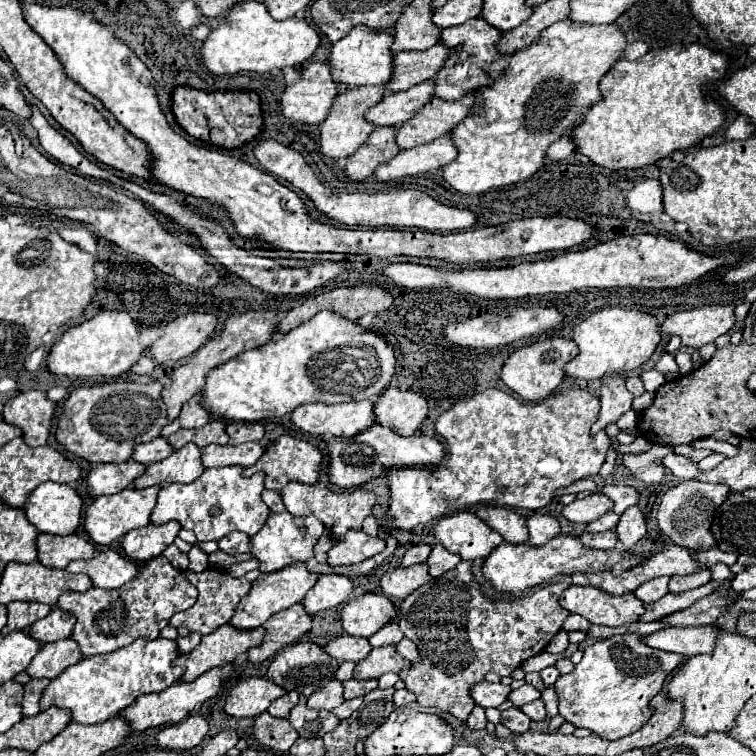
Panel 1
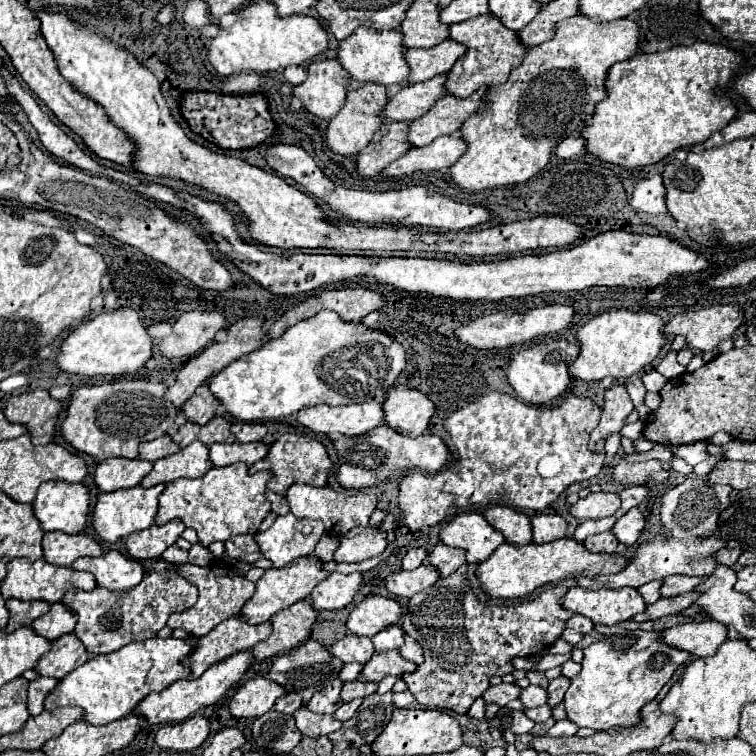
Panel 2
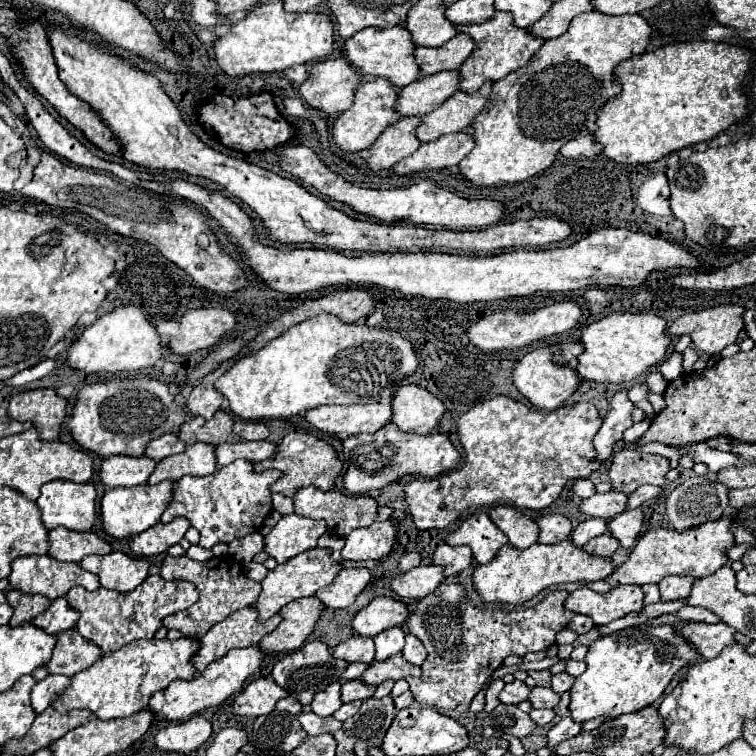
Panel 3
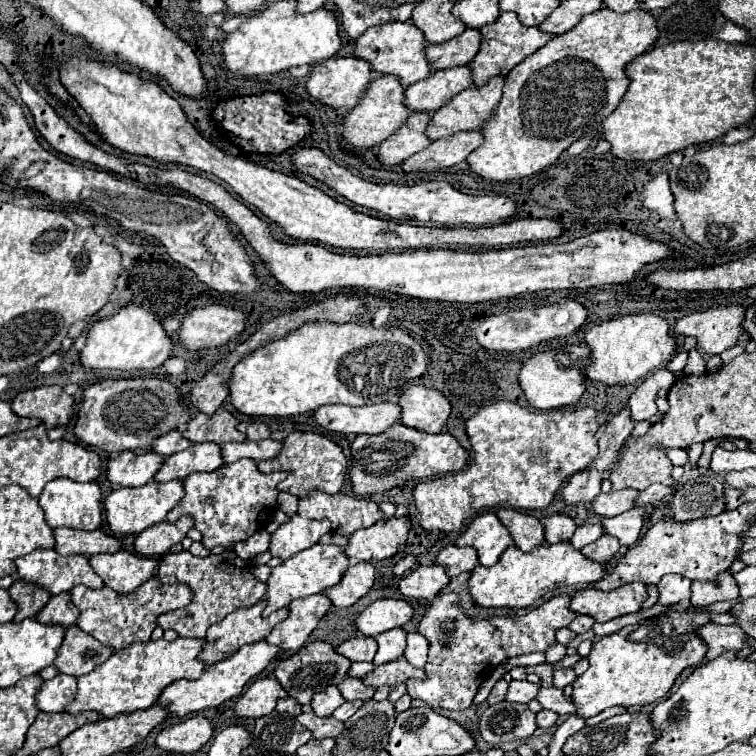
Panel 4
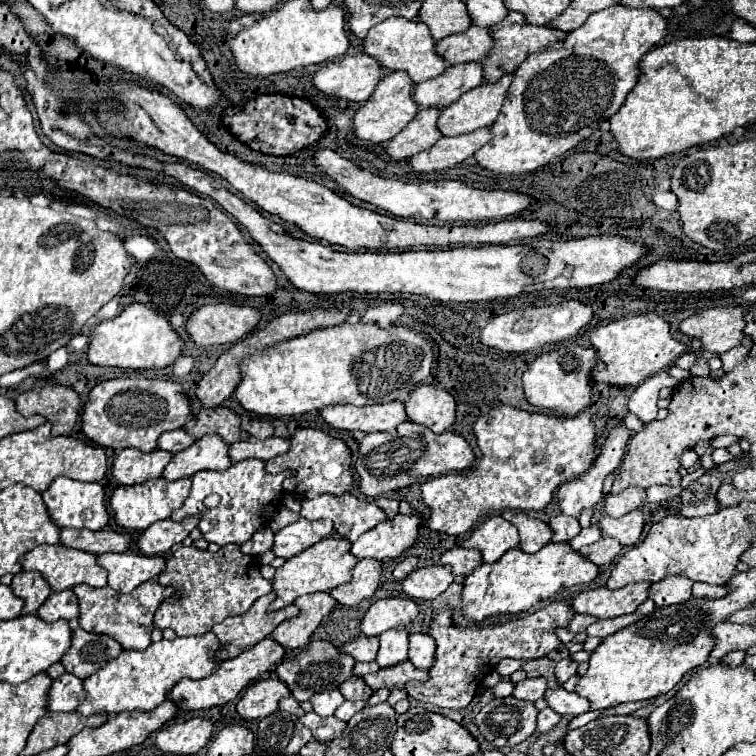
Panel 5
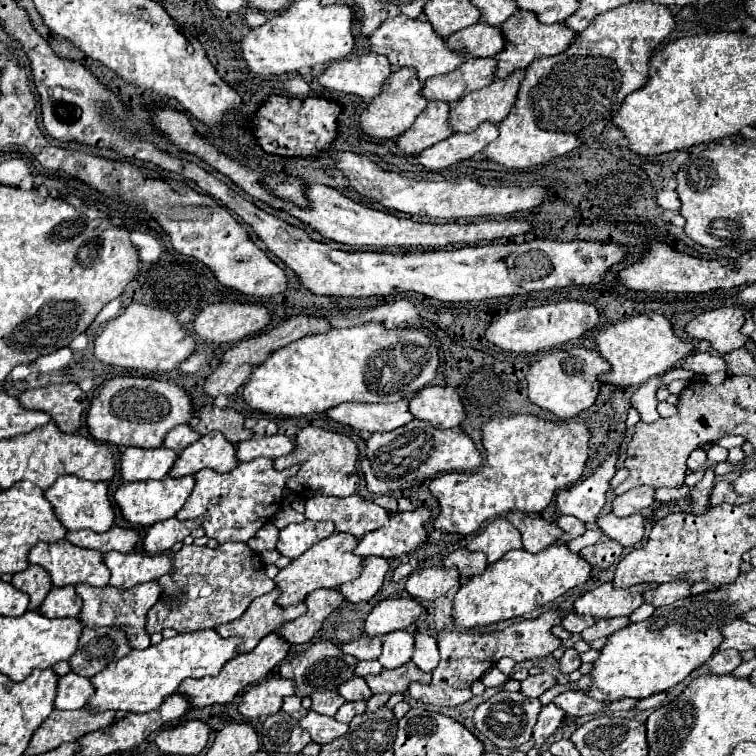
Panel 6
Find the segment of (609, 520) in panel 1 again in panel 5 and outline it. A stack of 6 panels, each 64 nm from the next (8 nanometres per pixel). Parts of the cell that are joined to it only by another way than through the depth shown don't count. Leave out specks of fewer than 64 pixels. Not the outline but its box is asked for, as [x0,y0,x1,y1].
[570,526,602,550]

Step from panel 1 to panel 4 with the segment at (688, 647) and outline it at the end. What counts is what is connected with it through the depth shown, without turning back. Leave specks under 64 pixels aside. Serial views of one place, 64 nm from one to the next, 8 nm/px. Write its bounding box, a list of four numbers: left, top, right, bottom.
[696,622,746,660]

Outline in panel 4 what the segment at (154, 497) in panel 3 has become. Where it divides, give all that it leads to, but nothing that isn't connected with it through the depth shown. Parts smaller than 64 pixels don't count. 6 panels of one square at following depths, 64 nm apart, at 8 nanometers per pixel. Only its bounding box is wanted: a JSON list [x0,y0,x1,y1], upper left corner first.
[104,480,184,536]

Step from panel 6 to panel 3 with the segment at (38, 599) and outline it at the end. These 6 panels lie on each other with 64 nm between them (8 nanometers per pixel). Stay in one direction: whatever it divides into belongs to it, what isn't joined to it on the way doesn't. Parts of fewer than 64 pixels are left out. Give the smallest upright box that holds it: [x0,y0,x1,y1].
[6,590,50,626]

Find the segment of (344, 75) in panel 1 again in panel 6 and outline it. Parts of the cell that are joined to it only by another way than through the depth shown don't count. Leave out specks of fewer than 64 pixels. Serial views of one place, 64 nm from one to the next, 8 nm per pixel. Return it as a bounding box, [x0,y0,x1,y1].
[370,16,466,82]

